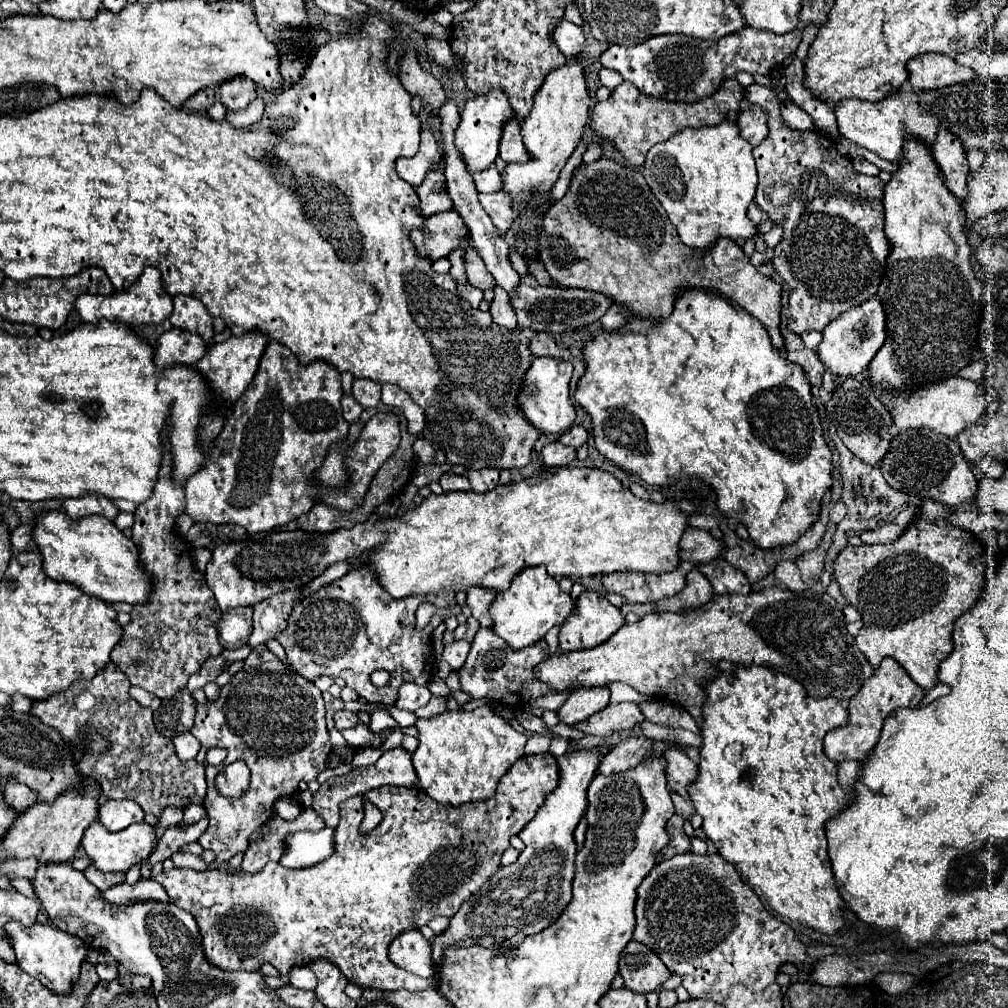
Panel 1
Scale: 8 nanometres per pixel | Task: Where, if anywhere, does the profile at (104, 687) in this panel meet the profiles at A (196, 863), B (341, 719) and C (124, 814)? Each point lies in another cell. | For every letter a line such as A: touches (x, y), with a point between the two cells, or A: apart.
A: apart
B: apart
C: touches (128, 799)

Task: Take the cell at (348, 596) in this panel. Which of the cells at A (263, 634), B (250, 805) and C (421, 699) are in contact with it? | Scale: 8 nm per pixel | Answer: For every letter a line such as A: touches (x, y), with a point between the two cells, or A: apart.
A: touches (288, 618)
B: touches (300, 673)
C: touches (407, 682)

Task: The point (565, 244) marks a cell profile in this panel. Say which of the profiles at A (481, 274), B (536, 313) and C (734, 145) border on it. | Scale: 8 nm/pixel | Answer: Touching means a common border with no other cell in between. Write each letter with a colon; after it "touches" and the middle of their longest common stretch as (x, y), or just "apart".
A: apart
B: touches (592, 291)
C: touches (674, 225)

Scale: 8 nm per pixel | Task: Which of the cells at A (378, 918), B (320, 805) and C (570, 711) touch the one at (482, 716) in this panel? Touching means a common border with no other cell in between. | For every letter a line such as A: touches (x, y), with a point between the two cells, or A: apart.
A: touches (469, 801)
B: touches (414, 770)
C: apart

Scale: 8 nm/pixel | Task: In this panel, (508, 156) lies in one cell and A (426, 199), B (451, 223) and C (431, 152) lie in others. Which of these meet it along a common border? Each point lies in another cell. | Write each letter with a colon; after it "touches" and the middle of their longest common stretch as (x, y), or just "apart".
A: apart
B: apart
C: apart

